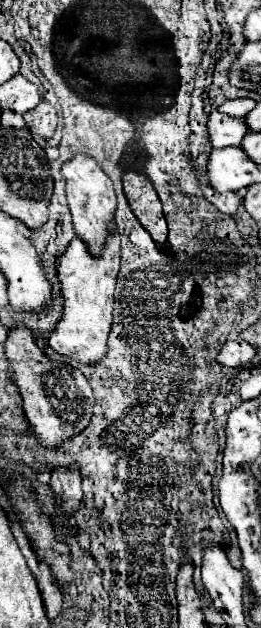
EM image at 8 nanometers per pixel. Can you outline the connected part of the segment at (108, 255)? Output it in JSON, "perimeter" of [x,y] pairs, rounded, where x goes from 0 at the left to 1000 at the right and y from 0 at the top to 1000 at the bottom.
{"perimeter":[[[429,366],[414,376],[414,389],[391,408],[352,408],[299,376],[268,385],[253,401],[222,411],[222,443],[238,449],[245,471],[245,500],[199,529],[184,551],[253,570],[276,570],[307,580],[375,580],[406,570],[406,538],[421,532],[429,516],[429,484],[437,484],[437,455],[460,427],[460,401],[452,401],[452,369]]]}

